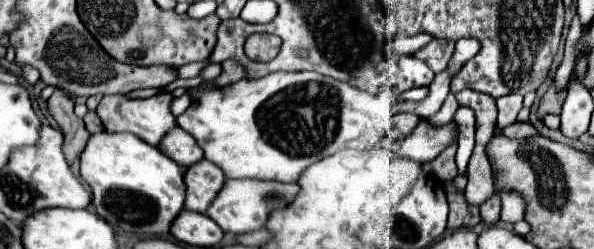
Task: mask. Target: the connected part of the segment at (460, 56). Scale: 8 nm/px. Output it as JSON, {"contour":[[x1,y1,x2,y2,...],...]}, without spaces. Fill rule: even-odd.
{"contour":[[471,37,459,39,455,45,455,55,453,55,449,67,463,67,473,55,479,53,479,47,481,47,481,43,477,39,471,39]]}

